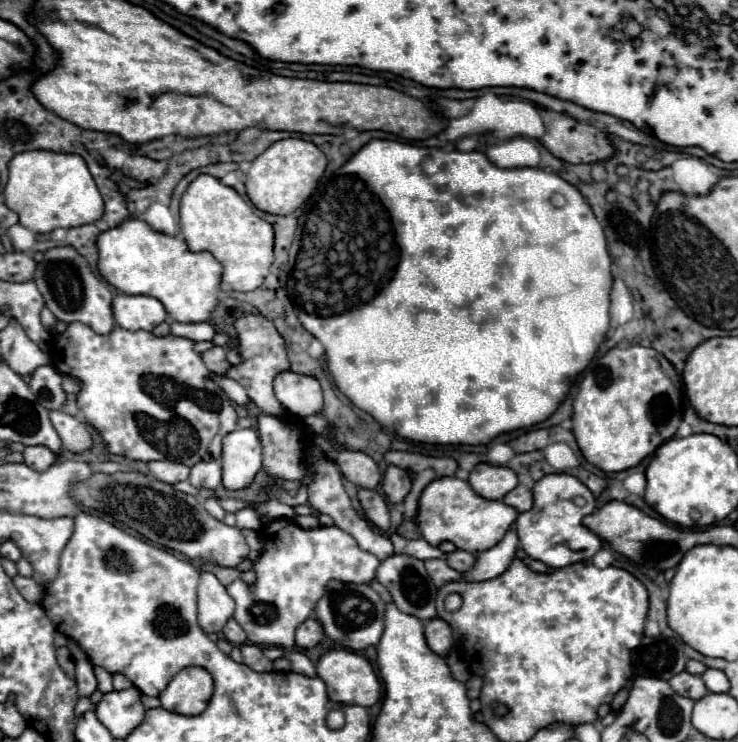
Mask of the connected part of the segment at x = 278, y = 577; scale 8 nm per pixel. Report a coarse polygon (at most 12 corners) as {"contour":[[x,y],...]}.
{"contour":[[337,526],[261,532],[233,580],[249,642],[291,650],[331,580],[369,584],[377,556]]}

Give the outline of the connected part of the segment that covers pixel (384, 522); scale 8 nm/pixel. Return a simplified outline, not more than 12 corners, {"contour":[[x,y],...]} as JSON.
{"contour":[[361,488],[367,518],[383,532],[389,530],[387,500],[377,490]]}

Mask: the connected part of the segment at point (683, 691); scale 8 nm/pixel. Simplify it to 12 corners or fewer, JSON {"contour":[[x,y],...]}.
{"contour":[[675,674],[671,688],[691,700],[707,694],[701,676]]}

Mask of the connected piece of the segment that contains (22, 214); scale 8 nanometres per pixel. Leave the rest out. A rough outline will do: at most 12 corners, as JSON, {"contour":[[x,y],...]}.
{"contour":[[21,152],[5,206],[35,234],[103,216],[77,154]]}

